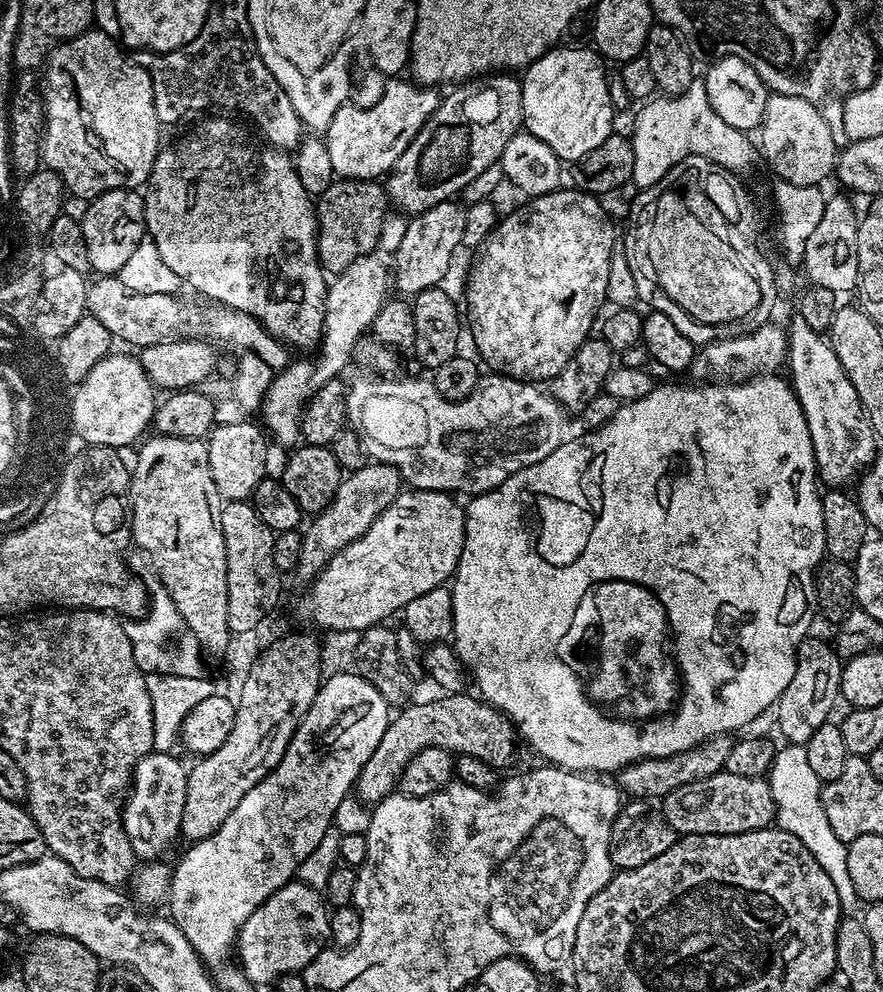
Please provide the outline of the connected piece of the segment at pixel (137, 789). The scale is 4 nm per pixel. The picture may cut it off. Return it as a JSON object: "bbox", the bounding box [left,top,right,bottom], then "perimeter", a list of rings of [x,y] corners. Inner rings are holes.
{"bbox":[124,752,188,862],"perimeter":[[[149,752],[152,760],[145,756],[136,763],[140,769],[140,776],[132,775],[132,787],[127,801],[132,804],[129,808],[124,806],[124,815],[128,820],[124,823],[126,834],[130,838],[130,846],[135,850],[137,857],[144,862],[152,862],[160,856],[172,844],[172,839],[180,836],[180,823],[182,822],[182,806],[186,802],[186,786],[188,785],[188,768],[180,765],[175,760],[173,753]]]}

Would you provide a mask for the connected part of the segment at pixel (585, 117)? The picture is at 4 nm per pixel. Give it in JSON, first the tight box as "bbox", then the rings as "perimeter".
{"bbox":[522,46,614,162],"perimeter":[[[553,46],[548,51],[533,60],[522,72],[522,106],[524,107],[523,127],[534,138],[546,142],[550,150],[554,150],[556,157],[562,162],[578,162],[590,150],[594,150],[606,138],[613,135],[612,115],[614,109],[610,102],[608,76],[604,67],[605,61],[591,47],[588,48],[560,48]]]}

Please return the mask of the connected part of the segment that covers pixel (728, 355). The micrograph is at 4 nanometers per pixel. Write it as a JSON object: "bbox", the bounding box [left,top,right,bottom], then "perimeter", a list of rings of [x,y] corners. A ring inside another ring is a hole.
{"bbox":[690,322,788,384],"perimeter":[[[776,322],[762,325],[760,329],[744,330],[728,339],[720,339],[705,344],[697,351],[692,359],[690,369],[691,379],[696,382],[731,382],[742,384],[753,380],[761,374],[772,374],[776,368],[788,359],[788,334],[783,327],[779,328]]]}

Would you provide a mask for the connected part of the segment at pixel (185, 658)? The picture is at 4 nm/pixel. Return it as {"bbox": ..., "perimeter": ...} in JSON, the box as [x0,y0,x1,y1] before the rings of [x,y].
{"bbox":[124,590,202,676],"perimeter":[[[156,590],[151,593],[150,603],[143,618],[132,618],[124,624],[126,634],[132,643],[132,653],[141,672],[159,672],[162,675],[191,676],[197,670],[202,657],[198,638],[190,634],[178,606],[168,597],[167,592]]]}

